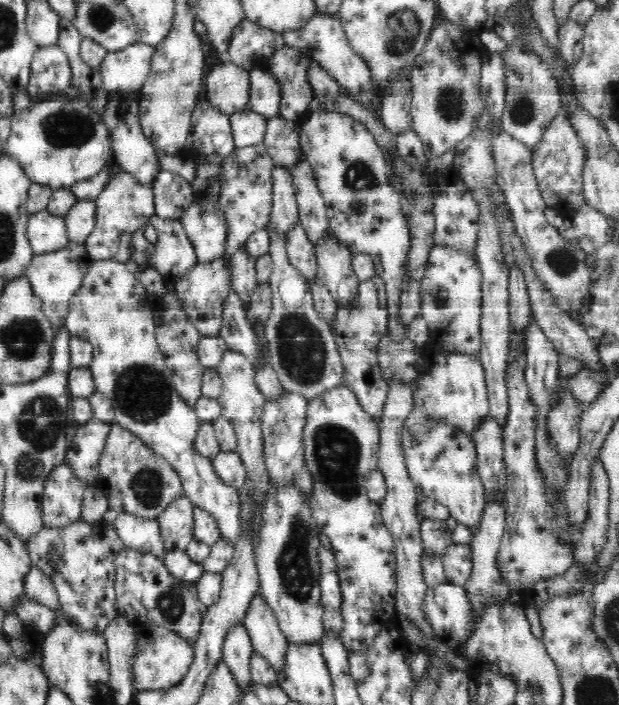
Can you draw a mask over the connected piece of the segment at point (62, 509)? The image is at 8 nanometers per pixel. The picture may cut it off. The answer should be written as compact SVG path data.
M63 462L44 484L41 509L48 528L66 528L82 518L84 486Z

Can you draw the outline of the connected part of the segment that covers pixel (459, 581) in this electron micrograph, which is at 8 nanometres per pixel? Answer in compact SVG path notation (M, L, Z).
M453 544L441 559L447 582L464 587L473 569L471 546Z

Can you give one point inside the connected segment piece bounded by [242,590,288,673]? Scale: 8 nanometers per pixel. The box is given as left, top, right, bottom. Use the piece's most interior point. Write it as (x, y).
(268, 640)

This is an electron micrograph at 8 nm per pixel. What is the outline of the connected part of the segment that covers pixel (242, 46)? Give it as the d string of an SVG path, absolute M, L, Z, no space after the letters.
M244 18L232 34L226 61L248 72L256 69L267 71L275 50L284 45L282 34Z

